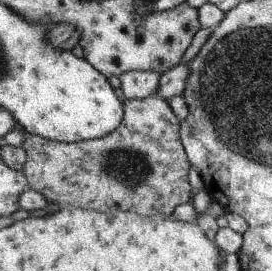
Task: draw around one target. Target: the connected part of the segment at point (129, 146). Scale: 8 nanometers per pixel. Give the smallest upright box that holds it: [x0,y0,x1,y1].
[20,94,193,217]

